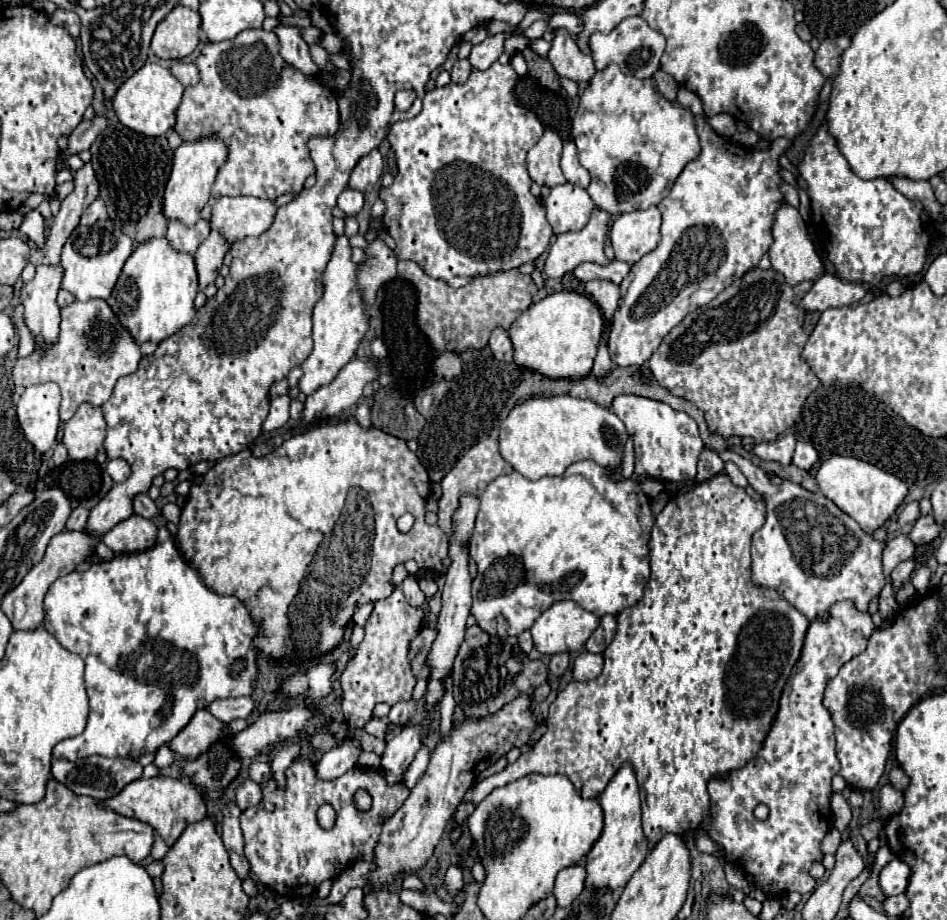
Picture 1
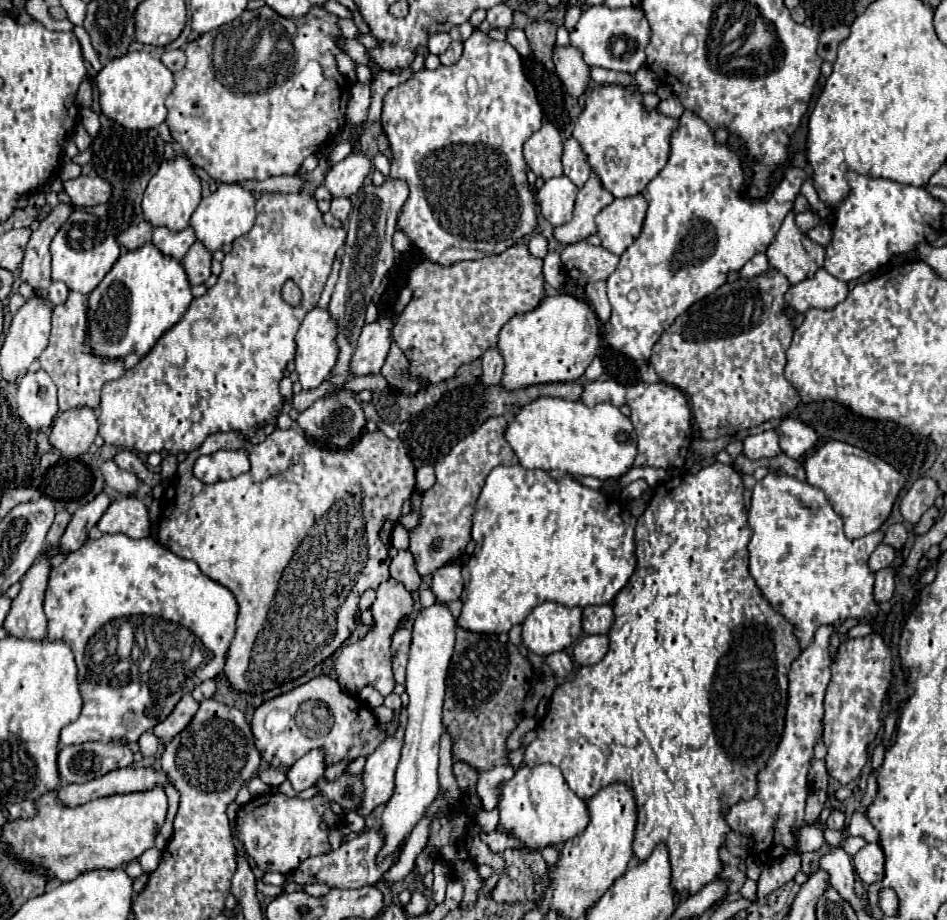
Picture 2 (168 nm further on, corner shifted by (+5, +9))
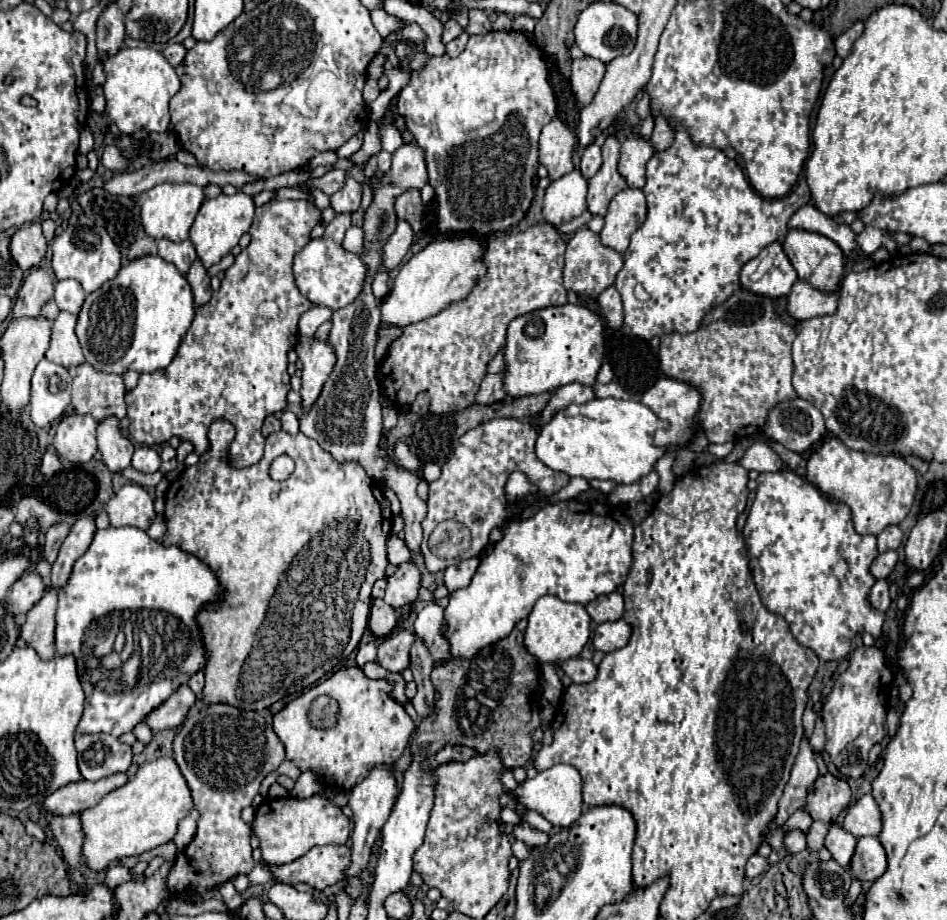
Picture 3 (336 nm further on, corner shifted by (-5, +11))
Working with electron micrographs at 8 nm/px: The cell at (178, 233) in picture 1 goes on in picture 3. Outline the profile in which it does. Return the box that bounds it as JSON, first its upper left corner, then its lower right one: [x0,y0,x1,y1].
[158,240,196,274]

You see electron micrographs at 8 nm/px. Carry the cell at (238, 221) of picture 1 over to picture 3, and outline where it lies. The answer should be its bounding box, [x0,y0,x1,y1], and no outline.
[190,190,254,268]

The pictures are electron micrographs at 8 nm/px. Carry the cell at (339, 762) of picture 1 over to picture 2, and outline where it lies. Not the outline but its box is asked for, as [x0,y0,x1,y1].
[286,750,326,792]

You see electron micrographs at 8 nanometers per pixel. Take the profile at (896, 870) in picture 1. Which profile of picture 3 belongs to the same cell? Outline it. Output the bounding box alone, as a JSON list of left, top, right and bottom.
[850,836,886,882]

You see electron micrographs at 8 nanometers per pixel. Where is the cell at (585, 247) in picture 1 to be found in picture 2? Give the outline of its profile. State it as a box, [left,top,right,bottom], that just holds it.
[554,172,614,244]

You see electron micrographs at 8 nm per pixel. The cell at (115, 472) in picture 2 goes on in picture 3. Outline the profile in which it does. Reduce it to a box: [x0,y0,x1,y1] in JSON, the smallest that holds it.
[98,418,134,472]

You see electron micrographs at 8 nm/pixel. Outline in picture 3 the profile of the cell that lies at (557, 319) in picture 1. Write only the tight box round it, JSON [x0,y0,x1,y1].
[504,304,604,396]

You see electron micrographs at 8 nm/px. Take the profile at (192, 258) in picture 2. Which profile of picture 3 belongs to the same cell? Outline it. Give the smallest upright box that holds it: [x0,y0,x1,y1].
[188,258,212,304]

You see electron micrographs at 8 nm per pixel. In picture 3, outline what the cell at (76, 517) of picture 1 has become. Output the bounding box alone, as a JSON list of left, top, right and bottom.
[42,522,70,562]

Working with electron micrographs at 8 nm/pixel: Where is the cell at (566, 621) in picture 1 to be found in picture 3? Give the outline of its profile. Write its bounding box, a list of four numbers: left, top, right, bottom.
[524,596,590,664]

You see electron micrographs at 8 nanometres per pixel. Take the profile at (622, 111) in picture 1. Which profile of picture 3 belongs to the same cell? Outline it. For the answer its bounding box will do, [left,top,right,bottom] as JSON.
[618,126,656,188]

